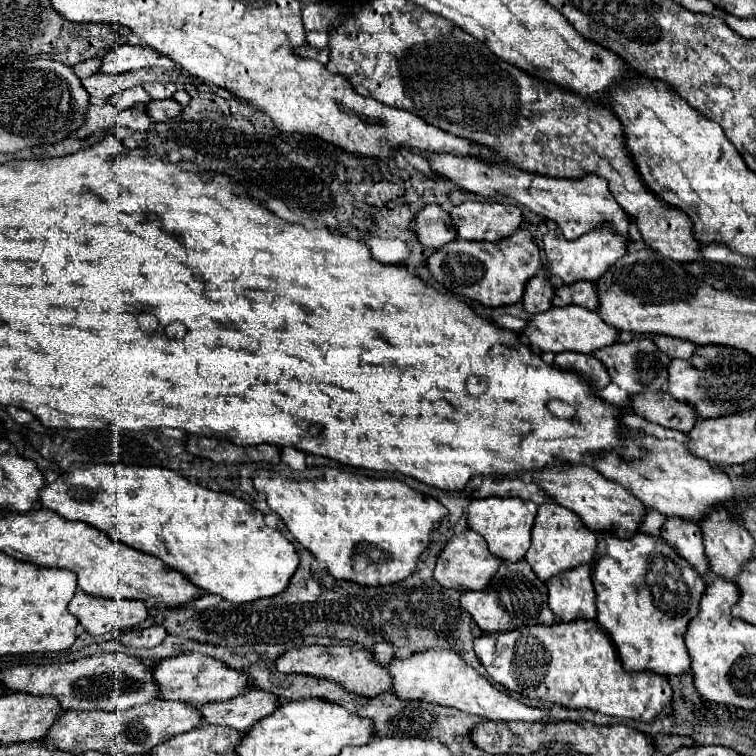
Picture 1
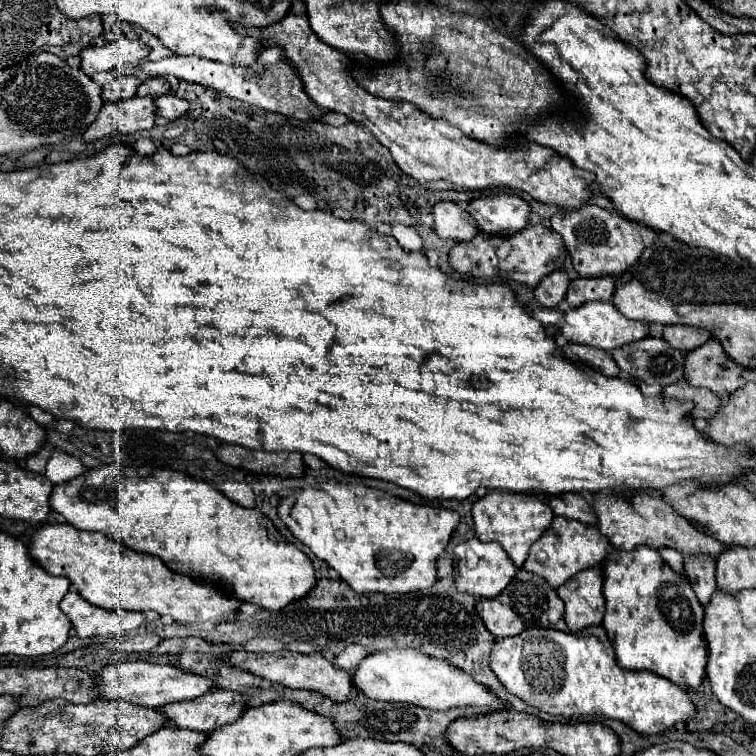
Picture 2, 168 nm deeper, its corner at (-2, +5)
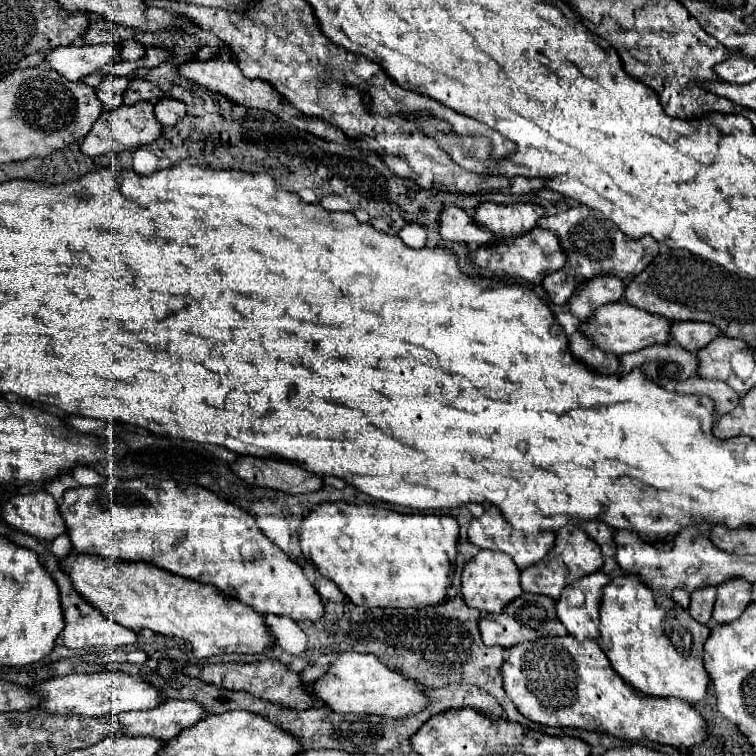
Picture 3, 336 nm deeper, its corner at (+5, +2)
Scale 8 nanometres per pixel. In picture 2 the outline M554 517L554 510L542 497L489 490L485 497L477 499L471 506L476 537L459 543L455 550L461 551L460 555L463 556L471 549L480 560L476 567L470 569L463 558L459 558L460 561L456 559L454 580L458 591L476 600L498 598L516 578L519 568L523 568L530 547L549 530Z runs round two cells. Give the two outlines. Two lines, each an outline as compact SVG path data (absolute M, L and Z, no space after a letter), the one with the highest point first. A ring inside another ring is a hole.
M489 490L485 497L477 499L471 506L475 538L482 542L500 543L514 565L519 568L523 568L530 547L549 530L554 517L554 510L549 507L546 499L507 491Z
M472 538L459 543L455 547L455 550L457 549L461 551L460 555L462 556L467 550L471 549L480 559L473 569L468 568L463 558L459 558L460 561L456 559L454 580L456 588L461 593L466 593L476 598L476 600L498 598L498 595L502 594L506 590L506 587L516 578L519 567L514 565L512 559L506 554L506 551L504 551L500 543L495 543L495 541L482 542L478 538Z

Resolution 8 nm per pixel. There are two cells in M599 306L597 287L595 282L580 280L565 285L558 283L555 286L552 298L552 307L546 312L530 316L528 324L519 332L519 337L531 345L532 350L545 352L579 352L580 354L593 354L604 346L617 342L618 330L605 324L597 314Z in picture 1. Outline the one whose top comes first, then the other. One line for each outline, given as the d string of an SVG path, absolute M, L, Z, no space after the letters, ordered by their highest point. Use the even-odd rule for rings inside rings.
M580 280L568 285L564 283L556 284L552 307L568 305L597 311L599 301L595 282Z
M568 305L563 307L551 307L546 312L530 316L528 324L519 332L519 337L531 345L532 350L545 352L579 352L580 354L593 354L594 351L604 346L617 342L618 330L605 324L597 314L597 311L587 308Z

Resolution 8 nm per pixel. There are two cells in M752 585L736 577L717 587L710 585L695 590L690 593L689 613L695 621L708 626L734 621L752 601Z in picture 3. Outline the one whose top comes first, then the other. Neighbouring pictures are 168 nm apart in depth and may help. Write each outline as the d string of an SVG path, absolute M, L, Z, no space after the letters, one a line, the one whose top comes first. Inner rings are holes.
M730 578L716 587L716 600L712 614L713 624L723 625L741 616L752 601L752 583L744 578Z
M707 586L704 589L695 590L690 593L691 602L689 604L689 613L695 621L711 626L713 624L712 614L716 600L716 587Z

